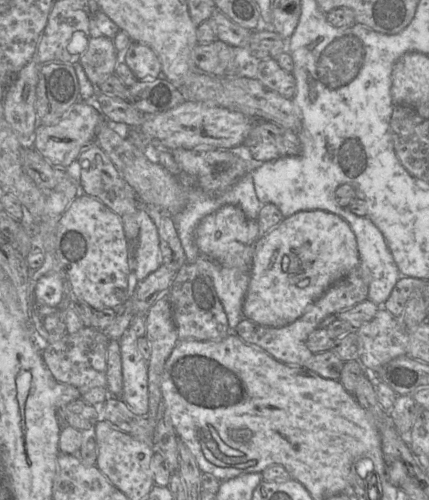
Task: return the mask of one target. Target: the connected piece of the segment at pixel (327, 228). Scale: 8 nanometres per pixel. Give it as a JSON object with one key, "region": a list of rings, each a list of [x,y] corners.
{"region":[[[323,210],[300,211],[287,218],[255,243],[250,281],[243,302],[243,316],[266,327],[293,323],[331,287],[360,264],[355,234],[340,216]]]}

